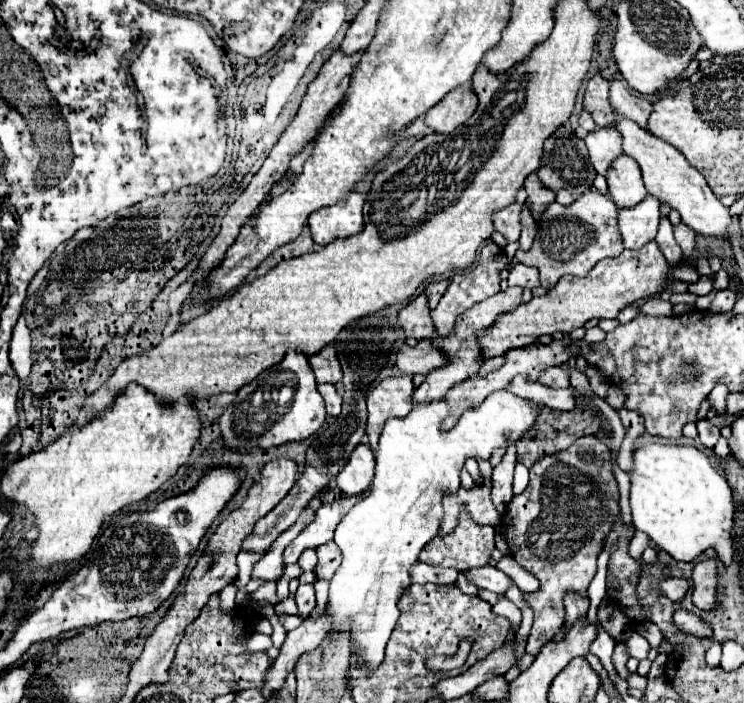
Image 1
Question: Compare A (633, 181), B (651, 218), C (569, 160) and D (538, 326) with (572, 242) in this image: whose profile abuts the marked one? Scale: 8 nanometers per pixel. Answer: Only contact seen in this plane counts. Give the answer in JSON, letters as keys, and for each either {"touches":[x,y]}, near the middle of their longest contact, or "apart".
{"A":{"touches":[613,202]},"B":{"touches":[619,229]},"C":{"touches":[584,191]},"D":{"touches":[587,272]}}

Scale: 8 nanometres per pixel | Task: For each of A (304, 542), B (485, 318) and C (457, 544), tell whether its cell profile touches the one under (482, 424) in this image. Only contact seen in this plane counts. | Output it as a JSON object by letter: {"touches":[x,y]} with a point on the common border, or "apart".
{"A":{"touches":[344,517]},"B":{"touches":[428,401]},"C":{"touches":[424,547]}}

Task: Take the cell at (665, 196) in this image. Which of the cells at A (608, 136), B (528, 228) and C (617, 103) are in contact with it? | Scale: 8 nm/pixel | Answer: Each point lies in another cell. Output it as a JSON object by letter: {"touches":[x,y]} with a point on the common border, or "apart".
{"A":{"touches":[620,138]},"B":"apart","C":{"touches":[631,119]}}

